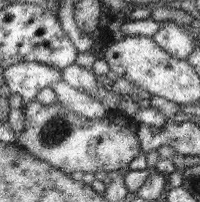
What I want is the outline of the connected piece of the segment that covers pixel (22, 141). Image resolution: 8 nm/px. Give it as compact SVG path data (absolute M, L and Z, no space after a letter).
M36 99L30 101L22 111L25 114L24 129L20 135L16 135L16 144L67 175L80 176L127 168L129 162L141 152L137 125L130 120L122 121L115 112L101 119L87 119L59 103L44 105Z

